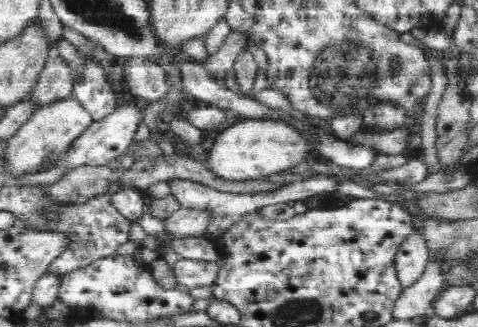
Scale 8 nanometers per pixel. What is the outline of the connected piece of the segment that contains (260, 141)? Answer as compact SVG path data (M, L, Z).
M243 119L219 131L213 146L209 148L204 165L213 179L245 182L269 178L303 161L307 155L312 156L310 149L292 127L280 121Z

